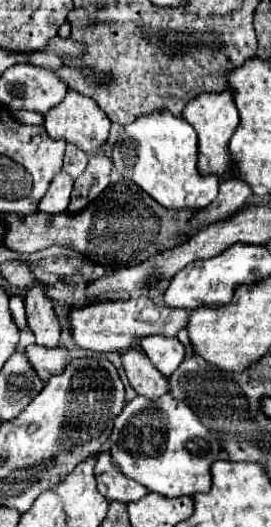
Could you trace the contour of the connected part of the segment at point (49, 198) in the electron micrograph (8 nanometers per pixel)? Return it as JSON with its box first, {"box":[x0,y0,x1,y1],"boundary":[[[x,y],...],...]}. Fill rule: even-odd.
{"box":[40,169,74,213],"boundary":[[[64,169],[60,173],[56,173],[54,179],[50,181],[48,193],[40,201],[42,203],[42,211],[46,211],[46,213],[66,211],[68,209],[68,203],[70,203],[72,185],[74,185],[74,179]]]}

